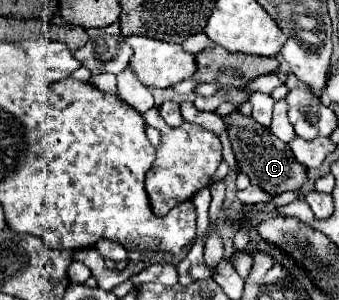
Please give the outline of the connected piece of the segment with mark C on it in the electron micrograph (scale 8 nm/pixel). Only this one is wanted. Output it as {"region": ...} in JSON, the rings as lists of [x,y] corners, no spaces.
{"region":[[[233,111],[223,117],[227,125],[227,135],[239,163],[239,169],[251,179],[251,185],[261,187],[269,195],[279,195],[285,191],[297,191],[307,183],[307,169],[299,165],[287,143],[279,141],[267,127],[259,125],[253,117],[245,117],[239,111]]]}

